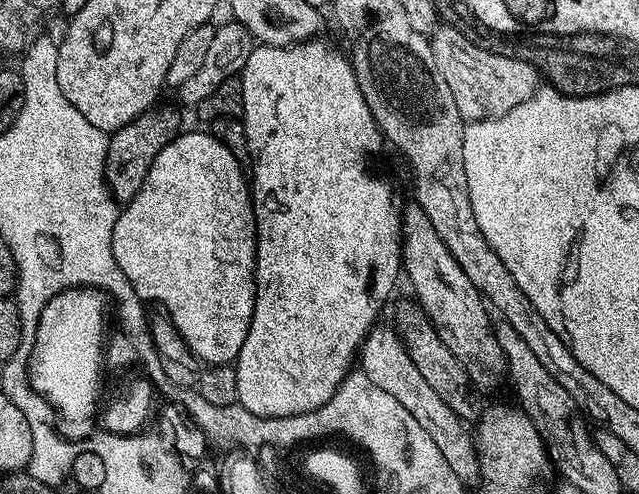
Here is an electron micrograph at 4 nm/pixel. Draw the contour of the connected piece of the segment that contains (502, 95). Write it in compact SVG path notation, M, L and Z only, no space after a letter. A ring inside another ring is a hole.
M439 25L429 39L436 68L440 68L440 76L448 80L456 108L460 108L460 116L467 123L504 116L504 112L522 106L524 100L533 97L540 89L540 75L532 64L519 58L493 54L472 44L458 26Z

